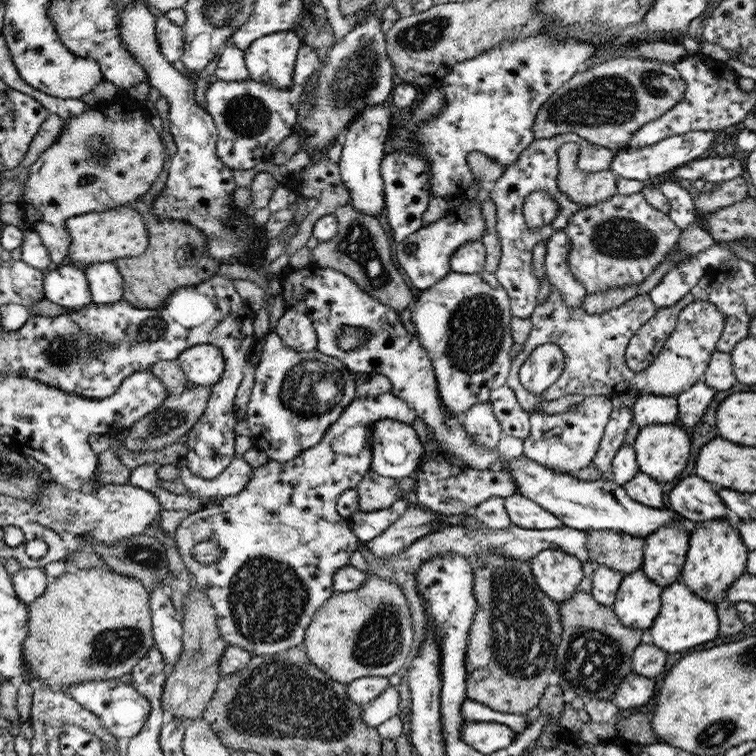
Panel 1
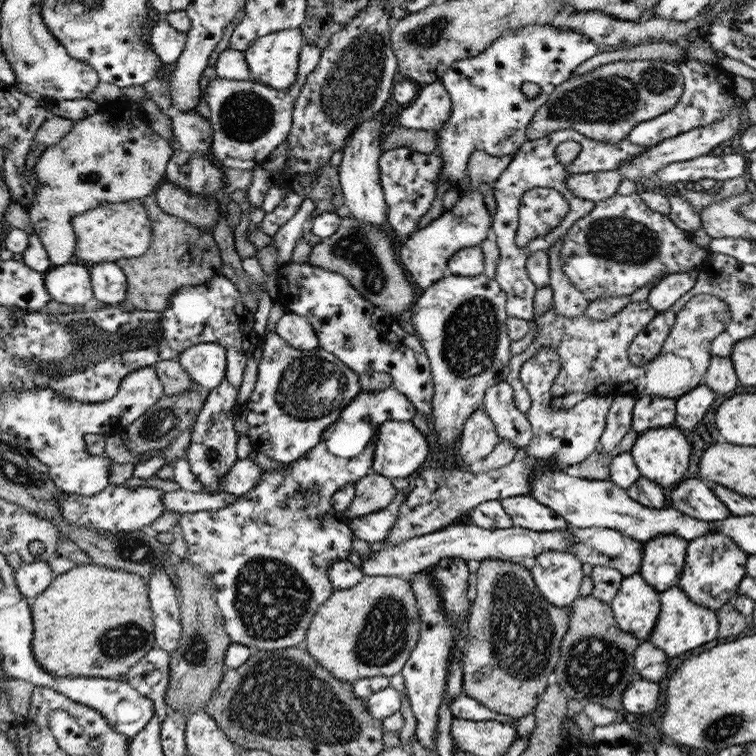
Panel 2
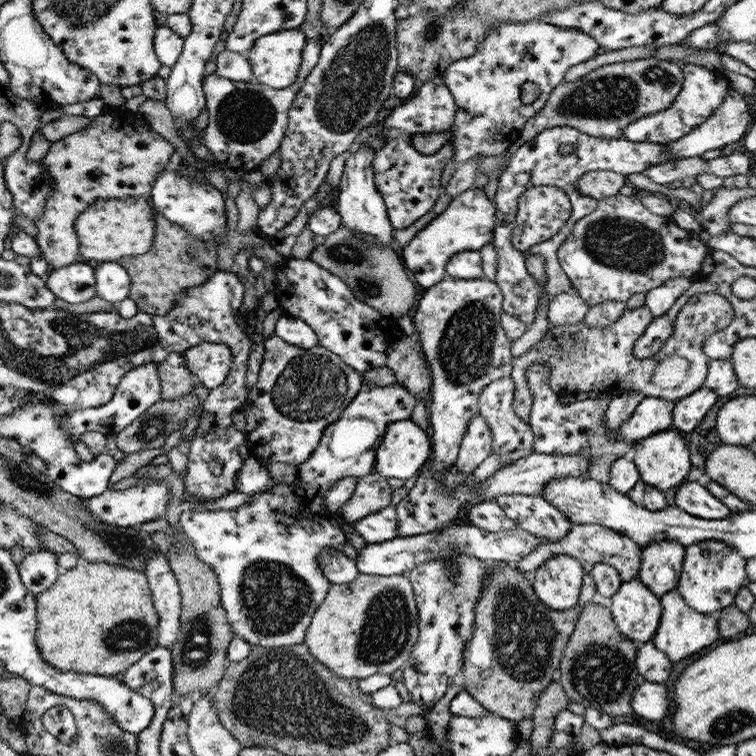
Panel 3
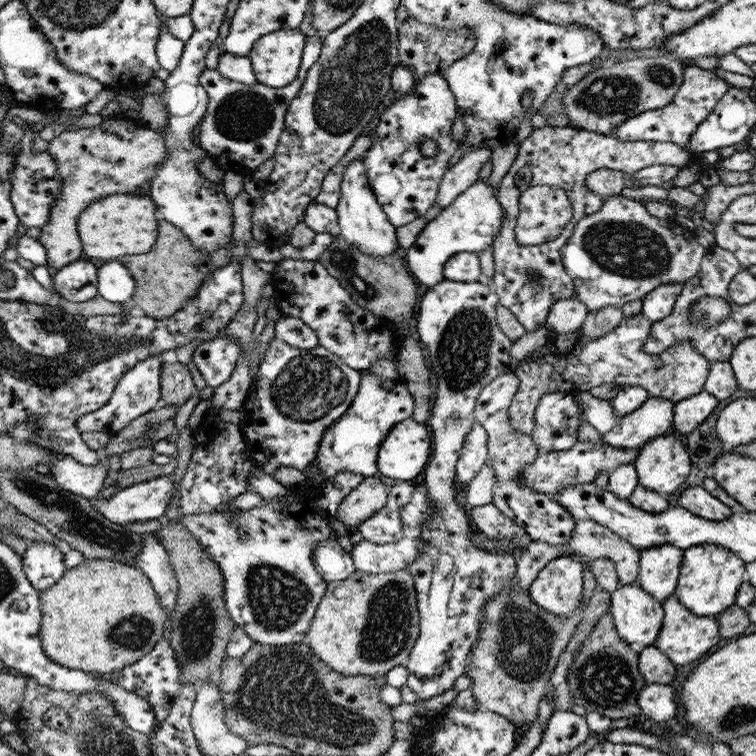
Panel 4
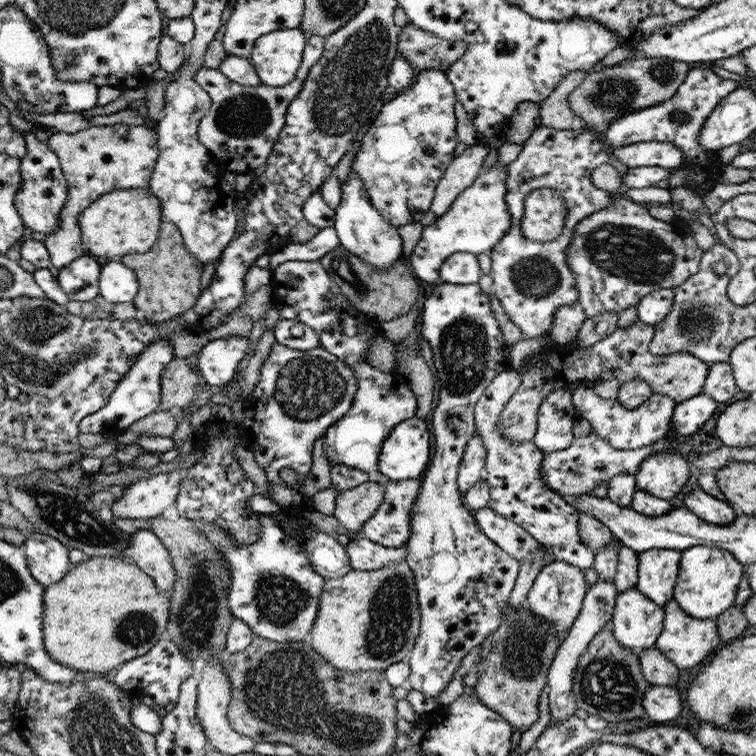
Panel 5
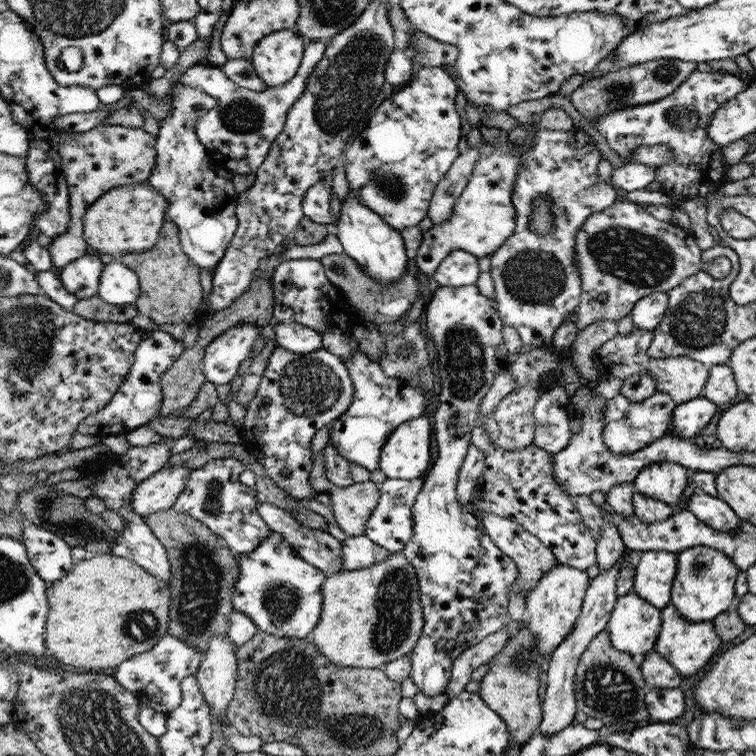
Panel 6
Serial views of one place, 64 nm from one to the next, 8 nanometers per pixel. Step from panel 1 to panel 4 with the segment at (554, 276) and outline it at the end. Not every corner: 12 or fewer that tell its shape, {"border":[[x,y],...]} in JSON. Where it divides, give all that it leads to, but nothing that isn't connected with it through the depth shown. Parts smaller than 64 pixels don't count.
{"border":[[577,296],[556,301],[545,320],[550,334],[581,328],[587,306]]}

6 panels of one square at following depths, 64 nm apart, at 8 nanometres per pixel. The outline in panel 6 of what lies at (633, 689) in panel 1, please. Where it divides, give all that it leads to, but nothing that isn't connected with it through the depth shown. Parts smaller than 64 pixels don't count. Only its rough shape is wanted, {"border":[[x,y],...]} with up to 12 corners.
{"border":[[650,688],[645,696],[654,722],[672,722],[685,711],[676,688]]}

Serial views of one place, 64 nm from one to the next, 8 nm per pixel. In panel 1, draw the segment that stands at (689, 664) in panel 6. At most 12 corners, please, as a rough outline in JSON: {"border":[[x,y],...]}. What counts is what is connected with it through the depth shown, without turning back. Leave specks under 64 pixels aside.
{"border":[[682,582],[661,592],[647,640],[666,654],[719,636],[715,604]]}

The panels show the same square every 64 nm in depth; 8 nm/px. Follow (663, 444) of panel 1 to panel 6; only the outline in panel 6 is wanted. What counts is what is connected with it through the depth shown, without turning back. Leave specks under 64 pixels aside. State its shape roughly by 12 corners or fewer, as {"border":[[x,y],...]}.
{"border":[[684,465],[641,468],[635,492],[677,509],[689,482]]}

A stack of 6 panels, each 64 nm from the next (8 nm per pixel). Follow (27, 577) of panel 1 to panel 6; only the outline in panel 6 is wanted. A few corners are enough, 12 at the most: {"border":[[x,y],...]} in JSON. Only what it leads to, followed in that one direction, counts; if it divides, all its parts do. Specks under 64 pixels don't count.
{"border":[[26,523],[22,544],[48,584],[76,564],[57,533]]}

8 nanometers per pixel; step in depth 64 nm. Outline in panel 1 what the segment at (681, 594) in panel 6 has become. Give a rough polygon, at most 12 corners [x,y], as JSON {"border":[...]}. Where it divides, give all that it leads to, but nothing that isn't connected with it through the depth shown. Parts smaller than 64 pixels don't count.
{"border":[[729,517],[691,532],[680,582],[717,606],[749,551]]}

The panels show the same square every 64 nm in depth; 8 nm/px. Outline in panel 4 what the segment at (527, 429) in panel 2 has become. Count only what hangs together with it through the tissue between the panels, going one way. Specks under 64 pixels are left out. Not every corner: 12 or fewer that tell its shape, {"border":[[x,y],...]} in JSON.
{"border":[[515,373],[474,407],[495,474],[491,503],[532,541],[566,545],[577,520],[557,496],[521,486],[539,450],[511,426]]}

